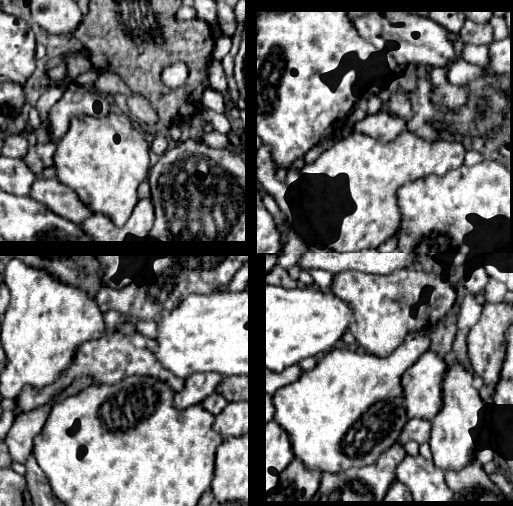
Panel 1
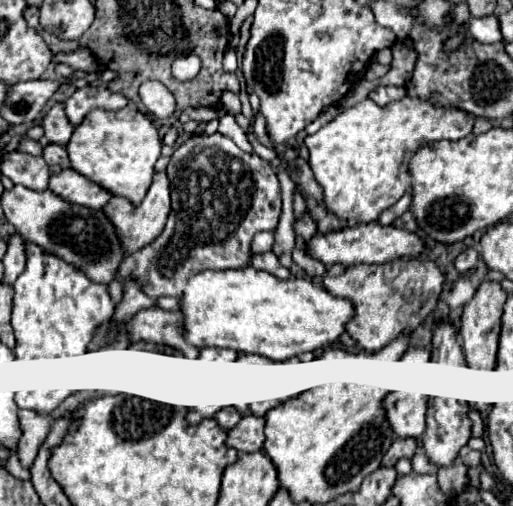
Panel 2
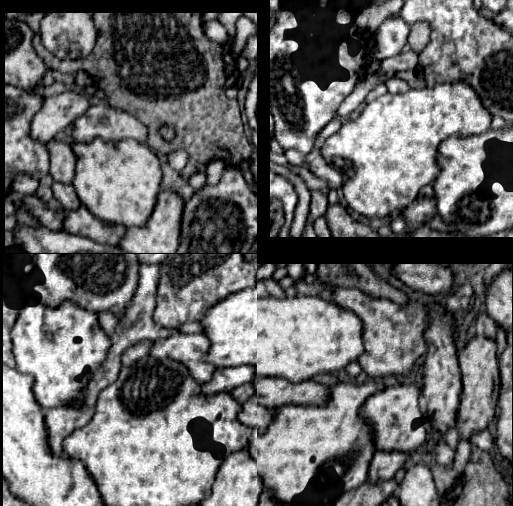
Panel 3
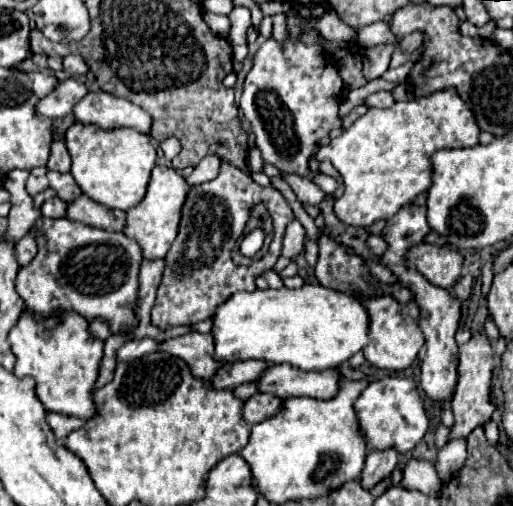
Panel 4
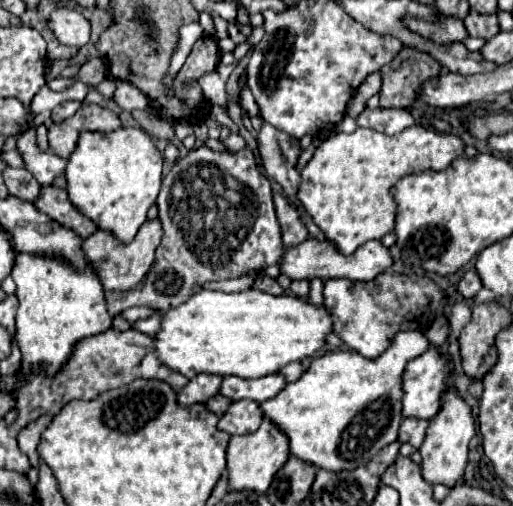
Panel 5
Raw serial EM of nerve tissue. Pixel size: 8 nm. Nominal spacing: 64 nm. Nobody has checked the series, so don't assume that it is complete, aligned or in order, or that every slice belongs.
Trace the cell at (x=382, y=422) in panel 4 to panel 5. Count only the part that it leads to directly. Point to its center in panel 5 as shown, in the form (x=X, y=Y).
(x=425, y=379)

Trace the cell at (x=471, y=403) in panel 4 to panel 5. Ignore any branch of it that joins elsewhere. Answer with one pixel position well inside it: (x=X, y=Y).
(x=478, y=339)

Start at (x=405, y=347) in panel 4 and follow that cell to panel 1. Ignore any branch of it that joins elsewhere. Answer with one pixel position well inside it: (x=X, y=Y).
(x=385, y=310)

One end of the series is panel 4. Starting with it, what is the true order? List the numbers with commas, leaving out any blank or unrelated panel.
4, 3, 2, 1, 5

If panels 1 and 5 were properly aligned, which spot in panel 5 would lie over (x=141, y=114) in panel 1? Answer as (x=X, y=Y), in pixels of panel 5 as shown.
(x=153, y=126)

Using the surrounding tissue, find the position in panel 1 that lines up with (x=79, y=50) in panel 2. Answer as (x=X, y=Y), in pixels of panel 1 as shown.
(x=67, y=47)

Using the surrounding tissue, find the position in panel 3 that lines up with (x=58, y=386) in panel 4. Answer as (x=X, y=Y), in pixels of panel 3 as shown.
(x=60, y=386)

